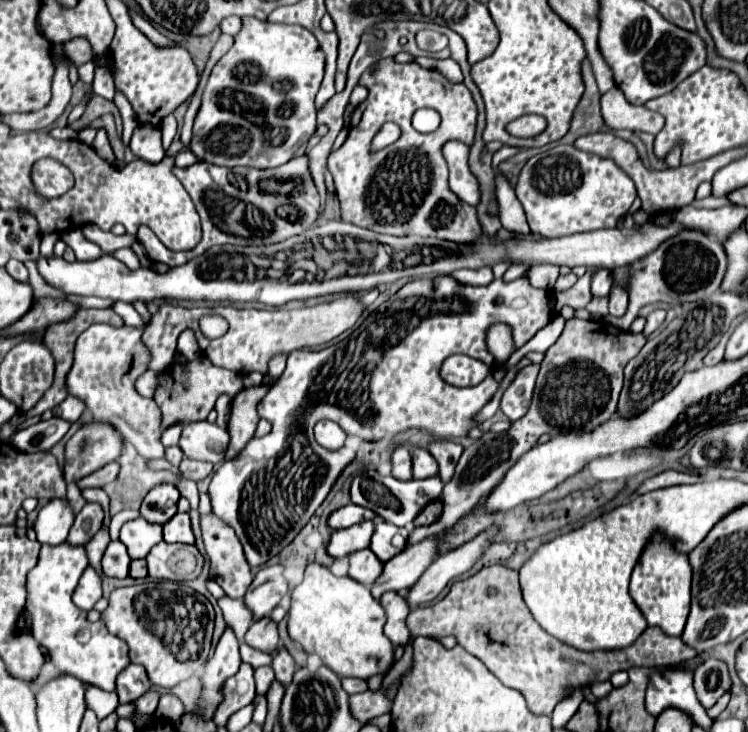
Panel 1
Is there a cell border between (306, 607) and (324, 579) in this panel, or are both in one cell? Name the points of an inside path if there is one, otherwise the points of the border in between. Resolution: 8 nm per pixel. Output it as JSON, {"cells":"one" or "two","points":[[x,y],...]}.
{"cells":"one","points":[[324,599]]}

